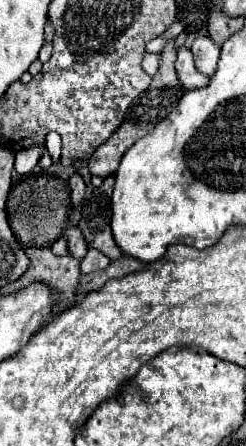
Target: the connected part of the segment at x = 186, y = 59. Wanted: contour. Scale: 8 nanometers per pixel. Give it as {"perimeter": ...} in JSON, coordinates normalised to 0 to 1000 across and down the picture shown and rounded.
{"perimeter":[[[736,105],[720,114],[720,137],[711,137],[711,159],[720,159],[720,173],[736,182],[736,191],[768,204],[768,200],[801,200],[801,195],[825,195],[841,191],[850,173],[809,164],[801,150],[793,150],[793,137],[785,137],[785,119],[760,110],[760,105]]]}

